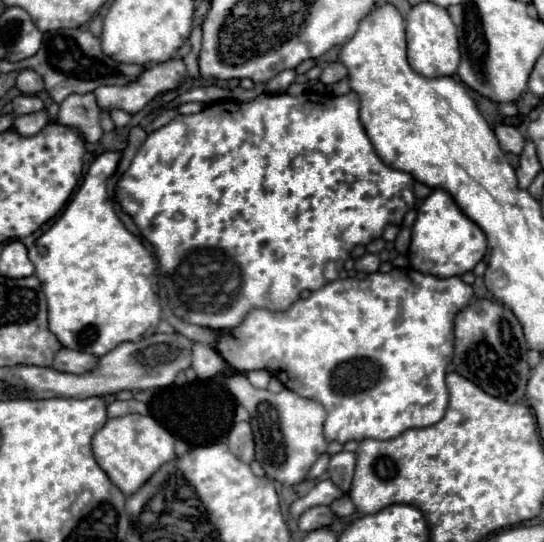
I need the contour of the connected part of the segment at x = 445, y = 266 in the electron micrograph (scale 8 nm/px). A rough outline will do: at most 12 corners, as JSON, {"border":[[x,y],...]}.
{"border":[[434,190],[418,208],[408,258],[438,278],[470,272],[484,232],[452,196]]}

